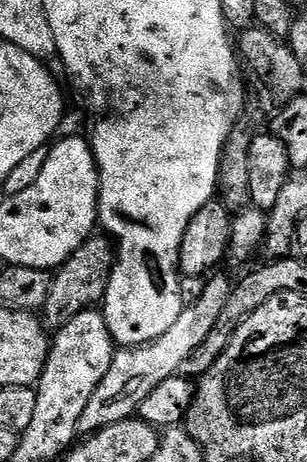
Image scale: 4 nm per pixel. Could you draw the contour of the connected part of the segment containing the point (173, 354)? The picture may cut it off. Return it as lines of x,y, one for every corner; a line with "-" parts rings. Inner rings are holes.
215,277
208,281
198,303
184,307
178,315
178,323
174,323
166,335
154,339
149,345
124,347
117,352
116,358
110,363
110,371
106,371
106,379
98,383
98,391
90,395
90,403
86,403
82,419
78,419
78,434
91,435
102,427
110,427
133,416
139,410
142,399
146,399
146,395
150,395
158,383
179,374
182,363
186,363
196,348
206,343
206,335
214,331
214,323
218,323
218,315
222,315
222,307
226,307
233,291
233,282
228,282
224,277

